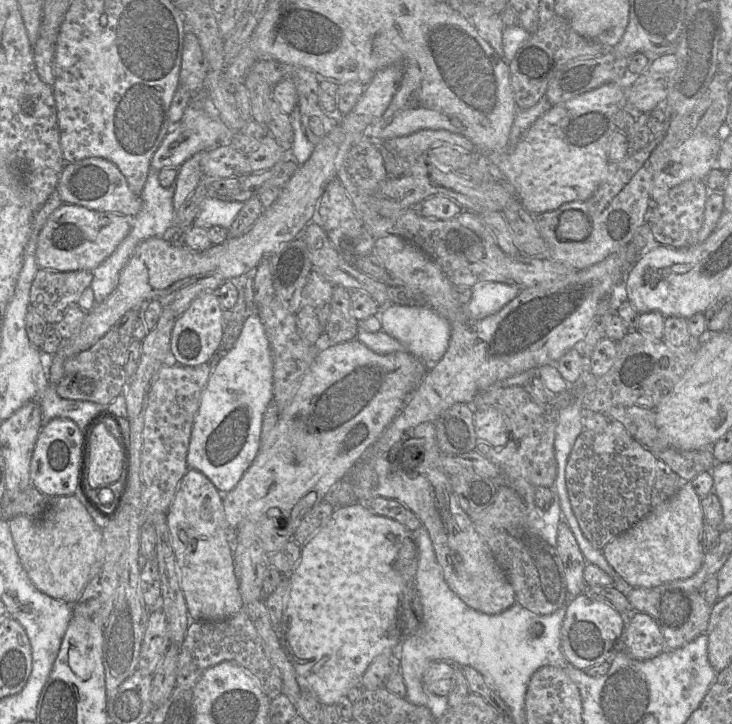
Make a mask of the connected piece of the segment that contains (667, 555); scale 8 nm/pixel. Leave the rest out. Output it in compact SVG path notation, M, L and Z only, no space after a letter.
M685 482L677 493L667 499L627 531L609 542L602 550L608 564L631 587L653 588L664 583L693 576L702 566L704 549L702 532L704 517L701 498L692 482Z

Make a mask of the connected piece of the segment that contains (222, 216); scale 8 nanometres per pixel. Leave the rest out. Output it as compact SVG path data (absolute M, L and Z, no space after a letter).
M206 196L201 204L198 215L193 221L193 225L209 229L213 226L221 226L228 229L244 202L219 200Z

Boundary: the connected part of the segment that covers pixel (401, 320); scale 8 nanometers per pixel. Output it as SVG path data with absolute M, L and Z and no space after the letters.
M390 303L380 308L379 318L381 330L398 340L406 351L421 360L426 366L437 363L448 348L451 335L450 324L427 305L408 306Z

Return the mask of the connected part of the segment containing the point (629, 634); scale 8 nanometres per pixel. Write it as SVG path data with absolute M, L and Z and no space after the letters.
M635 611L627 617L620 648L634 659L648 660L664 651L664 638L651 616Z

